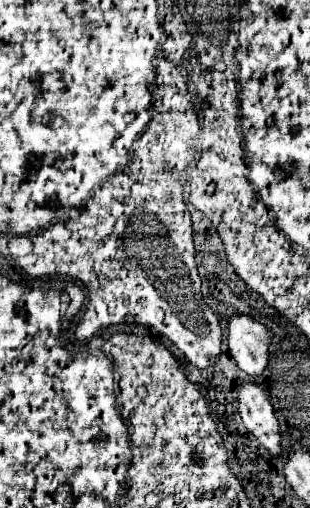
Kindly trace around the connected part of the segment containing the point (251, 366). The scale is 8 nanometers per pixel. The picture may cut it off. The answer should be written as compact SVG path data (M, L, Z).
M231 315L227 323L229 355L247 375L259 375L267 367L271 333L249 315Z

